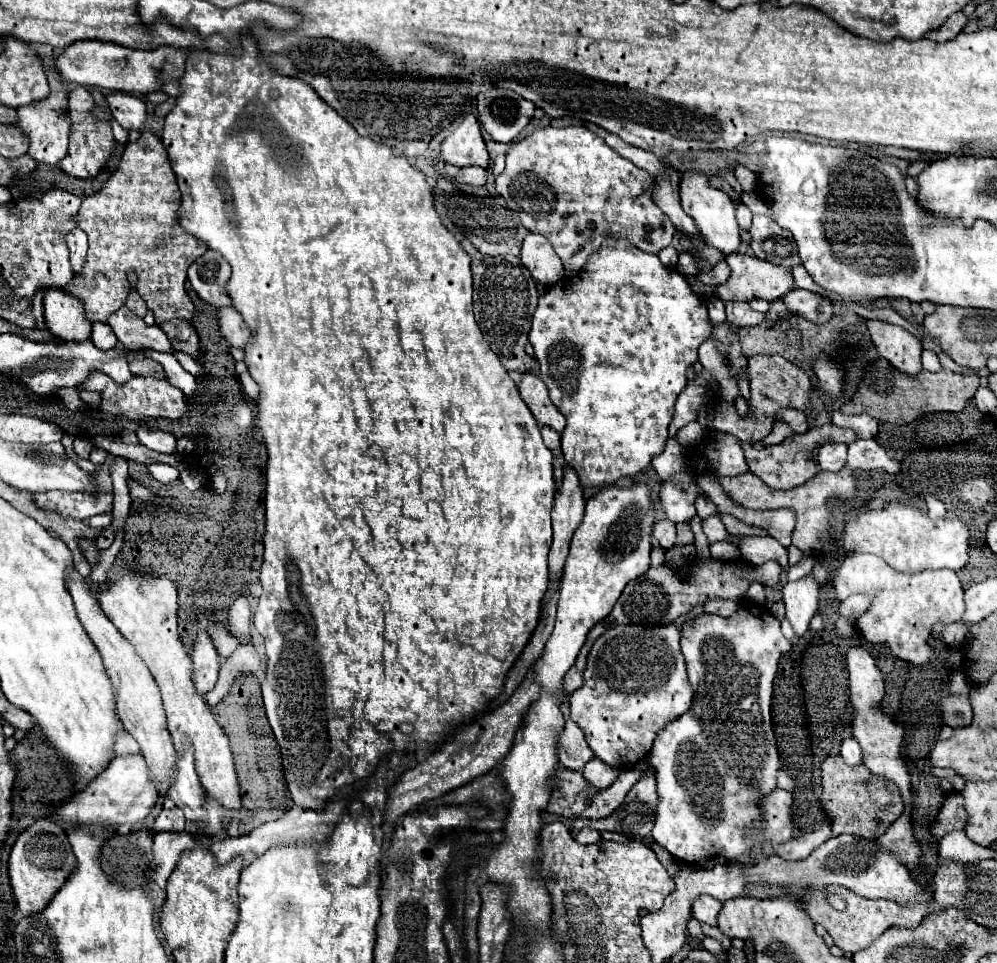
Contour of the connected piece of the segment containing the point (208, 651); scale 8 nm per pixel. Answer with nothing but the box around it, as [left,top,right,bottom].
[191,629,219,695]

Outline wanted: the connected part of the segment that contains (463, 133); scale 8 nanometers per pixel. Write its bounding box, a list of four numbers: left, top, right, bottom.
[441,115,489,169]

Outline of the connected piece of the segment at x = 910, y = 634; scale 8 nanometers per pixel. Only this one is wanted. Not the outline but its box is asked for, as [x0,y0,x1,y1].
[833,553,965,661]

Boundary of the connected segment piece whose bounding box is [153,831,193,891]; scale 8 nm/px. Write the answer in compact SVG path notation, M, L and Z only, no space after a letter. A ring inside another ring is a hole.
M161 831L153 835L153 861L155 861L153 879L159 885L159 889L165 891L167 879L177 863L177 857L181 855L181 849L189 849L189 845L193 845L193 841L187 831L181 833Z

